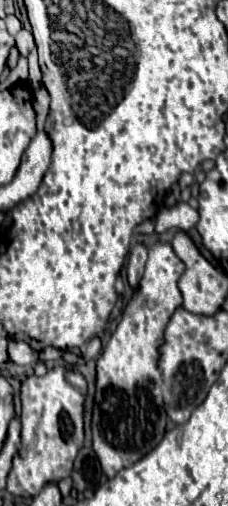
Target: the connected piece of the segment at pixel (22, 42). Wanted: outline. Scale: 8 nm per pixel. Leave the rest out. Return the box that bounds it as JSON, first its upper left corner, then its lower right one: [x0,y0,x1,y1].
[16,30,34,56]

